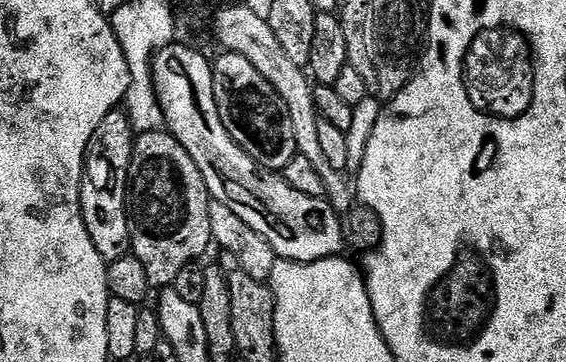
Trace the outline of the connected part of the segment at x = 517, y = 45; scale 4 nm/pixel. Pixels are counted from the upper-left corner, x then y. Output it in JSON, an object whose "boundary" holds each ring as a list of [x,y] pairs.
{"boundary":[[[508,20],[501,24],[488,24],[488,28],[476,28],[476,32],[472,32],[470,47],[464,48],[460,61],[460,88],[464,88],[468,108],[472,108],[476,116],[484,116],[484,120],[492,120],[496,124],[517,124],[522,116],[532,112],[532,104],[536,104],[536,80],[540,77],[542,65],[540,56],[536,56],[536,44],[532,44],[524,28],[508,24]]]}

